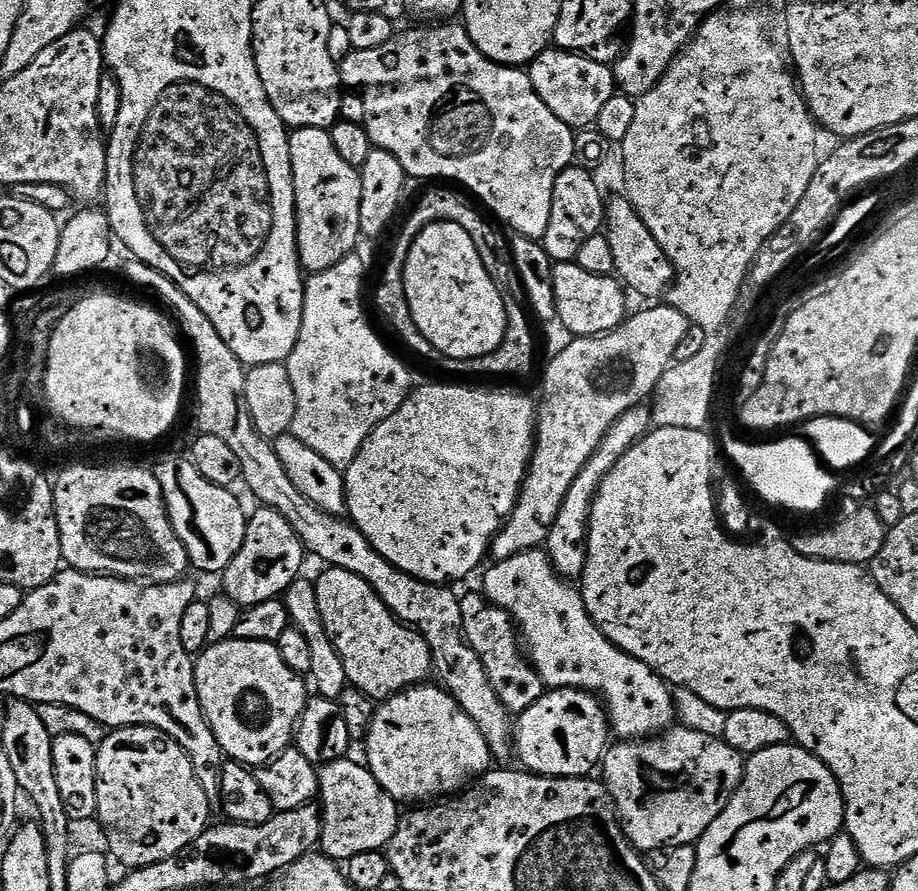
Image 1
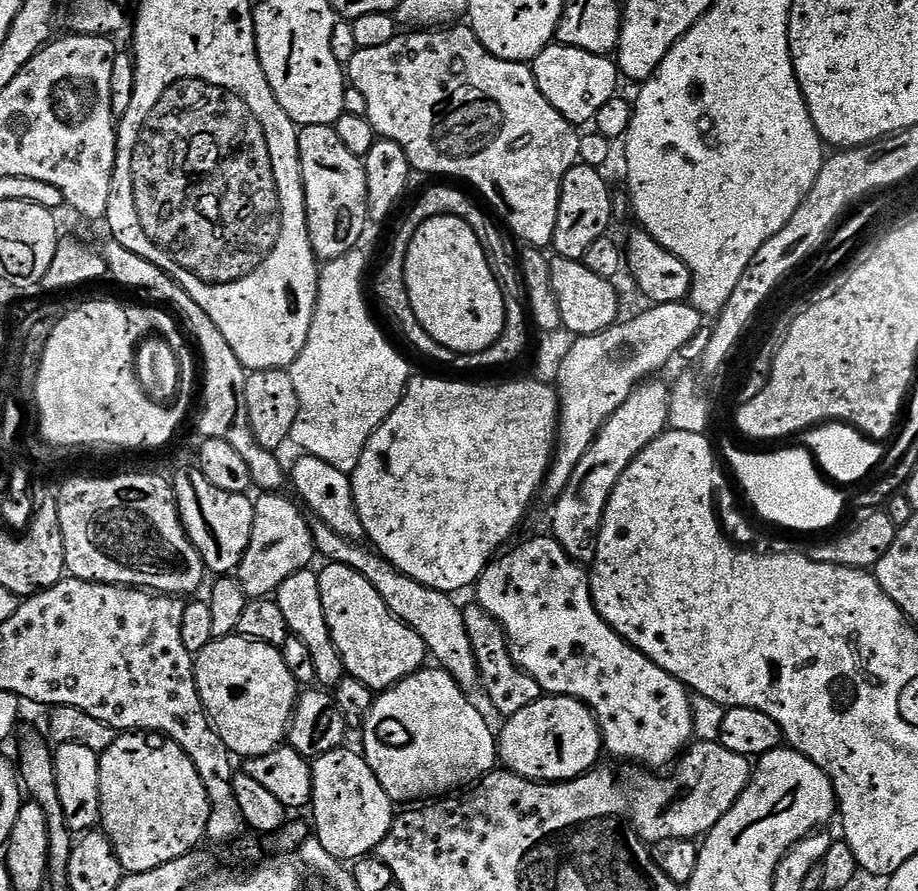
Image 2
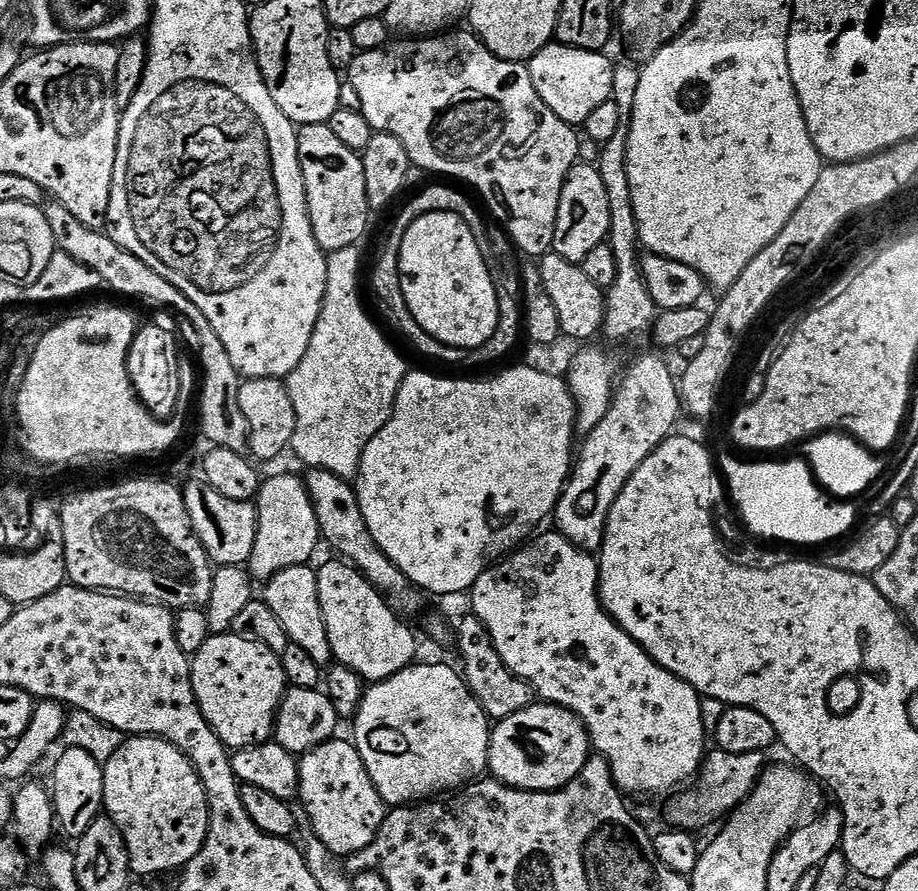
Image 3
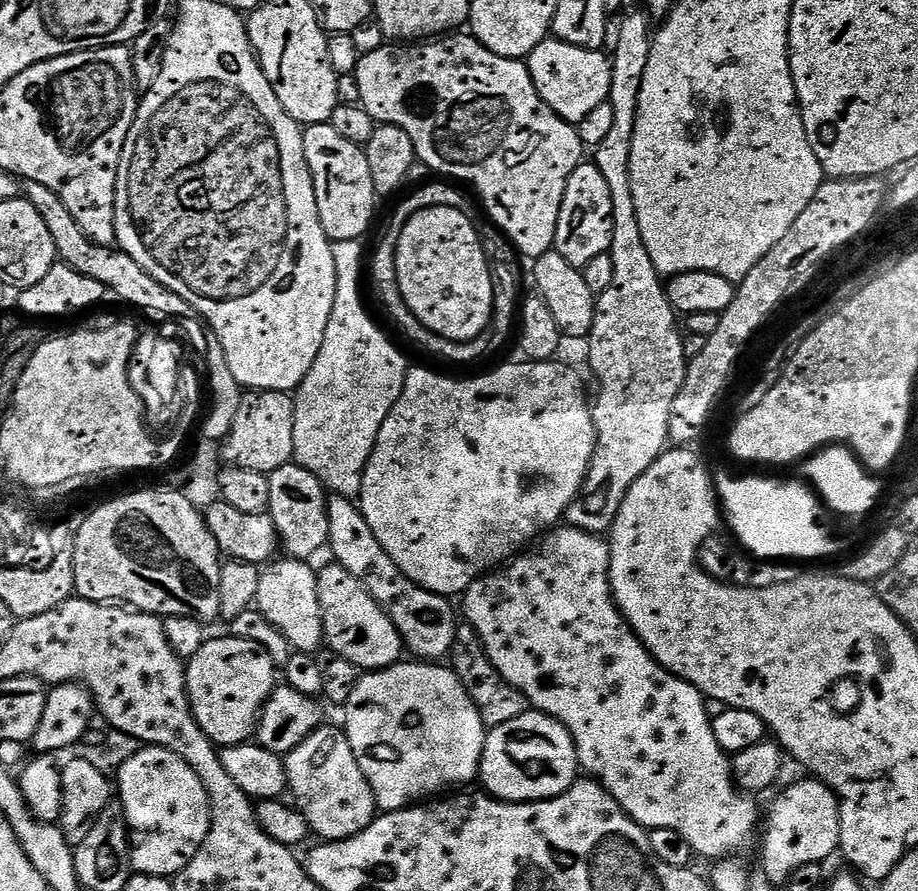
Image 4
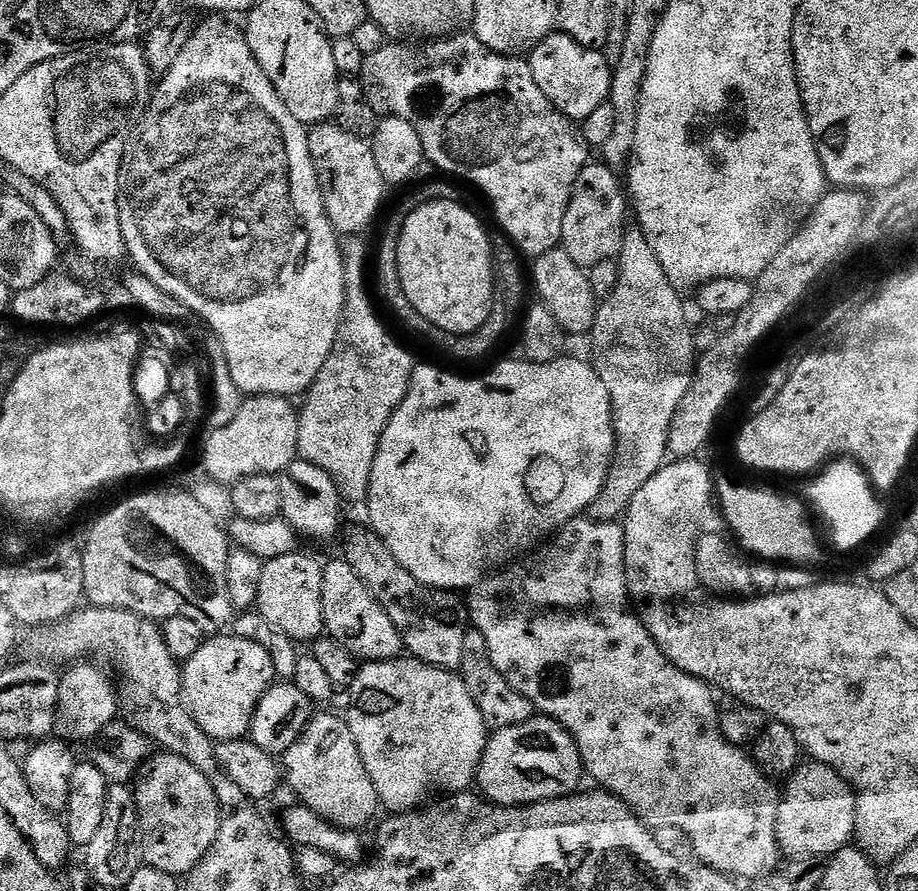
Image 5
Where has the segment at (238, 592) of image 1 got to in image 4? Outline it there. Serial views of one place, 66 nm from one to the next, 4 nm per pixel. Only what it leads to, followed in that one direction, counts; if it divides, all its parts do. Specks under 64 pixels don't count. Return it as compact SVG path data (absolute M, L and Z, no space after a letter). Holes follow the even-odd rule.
M295 462L278 466L268 476L270 482L270 502L267 515L272 517L276 535L289 557L293 560L313 559L312 555L328 542L328 501L329 493L324 483L310 470Z

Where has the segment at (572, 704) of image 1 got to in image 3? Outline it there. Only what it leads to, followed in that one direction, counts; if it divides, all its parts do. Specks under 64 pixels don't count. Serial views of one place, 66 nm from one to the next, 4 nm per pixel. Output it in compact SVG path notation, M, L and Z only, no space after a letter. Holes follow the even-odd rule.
M534 702L518 714L499 721L488 737L487 771L502 784L527 792L554 792L565 788L584 768L590 741L584 724L570 710L557 704Z

